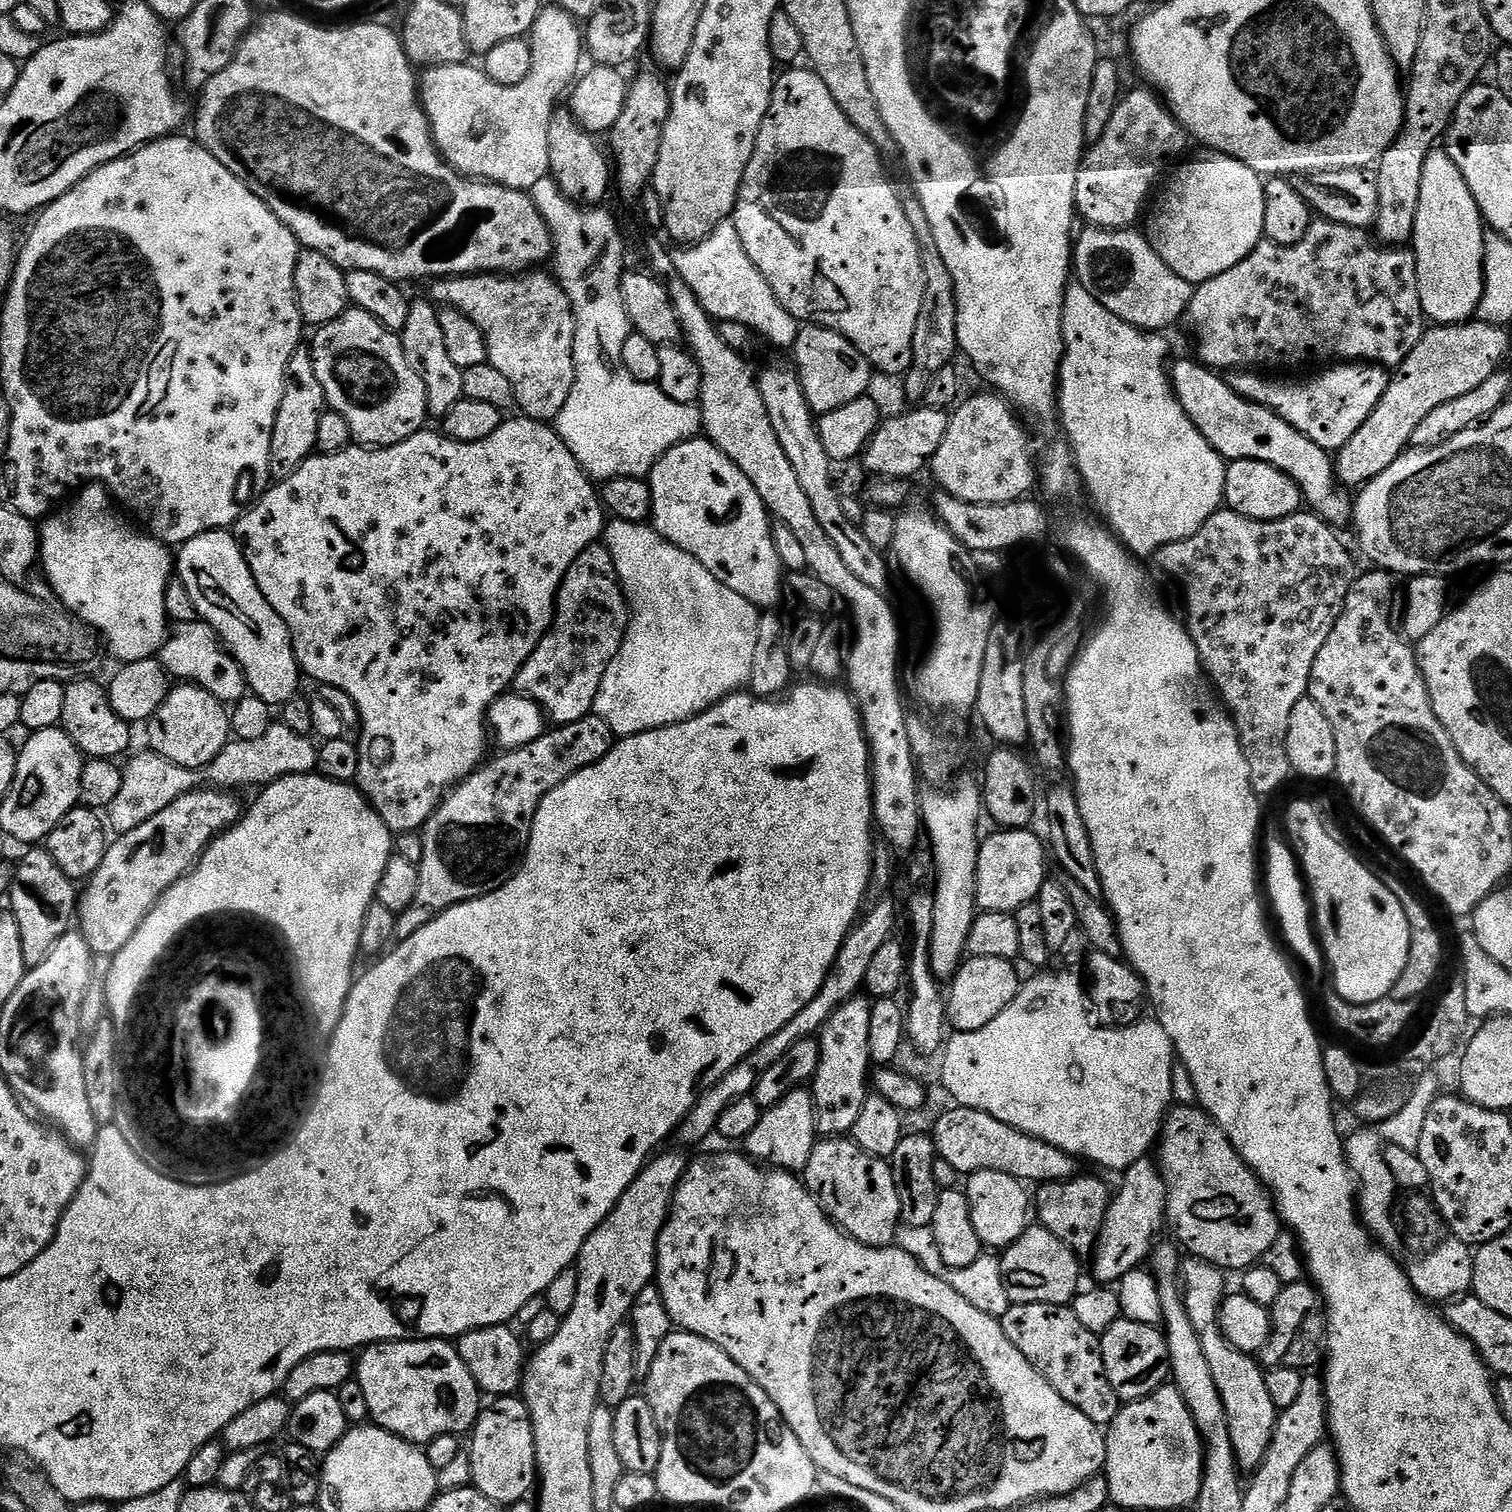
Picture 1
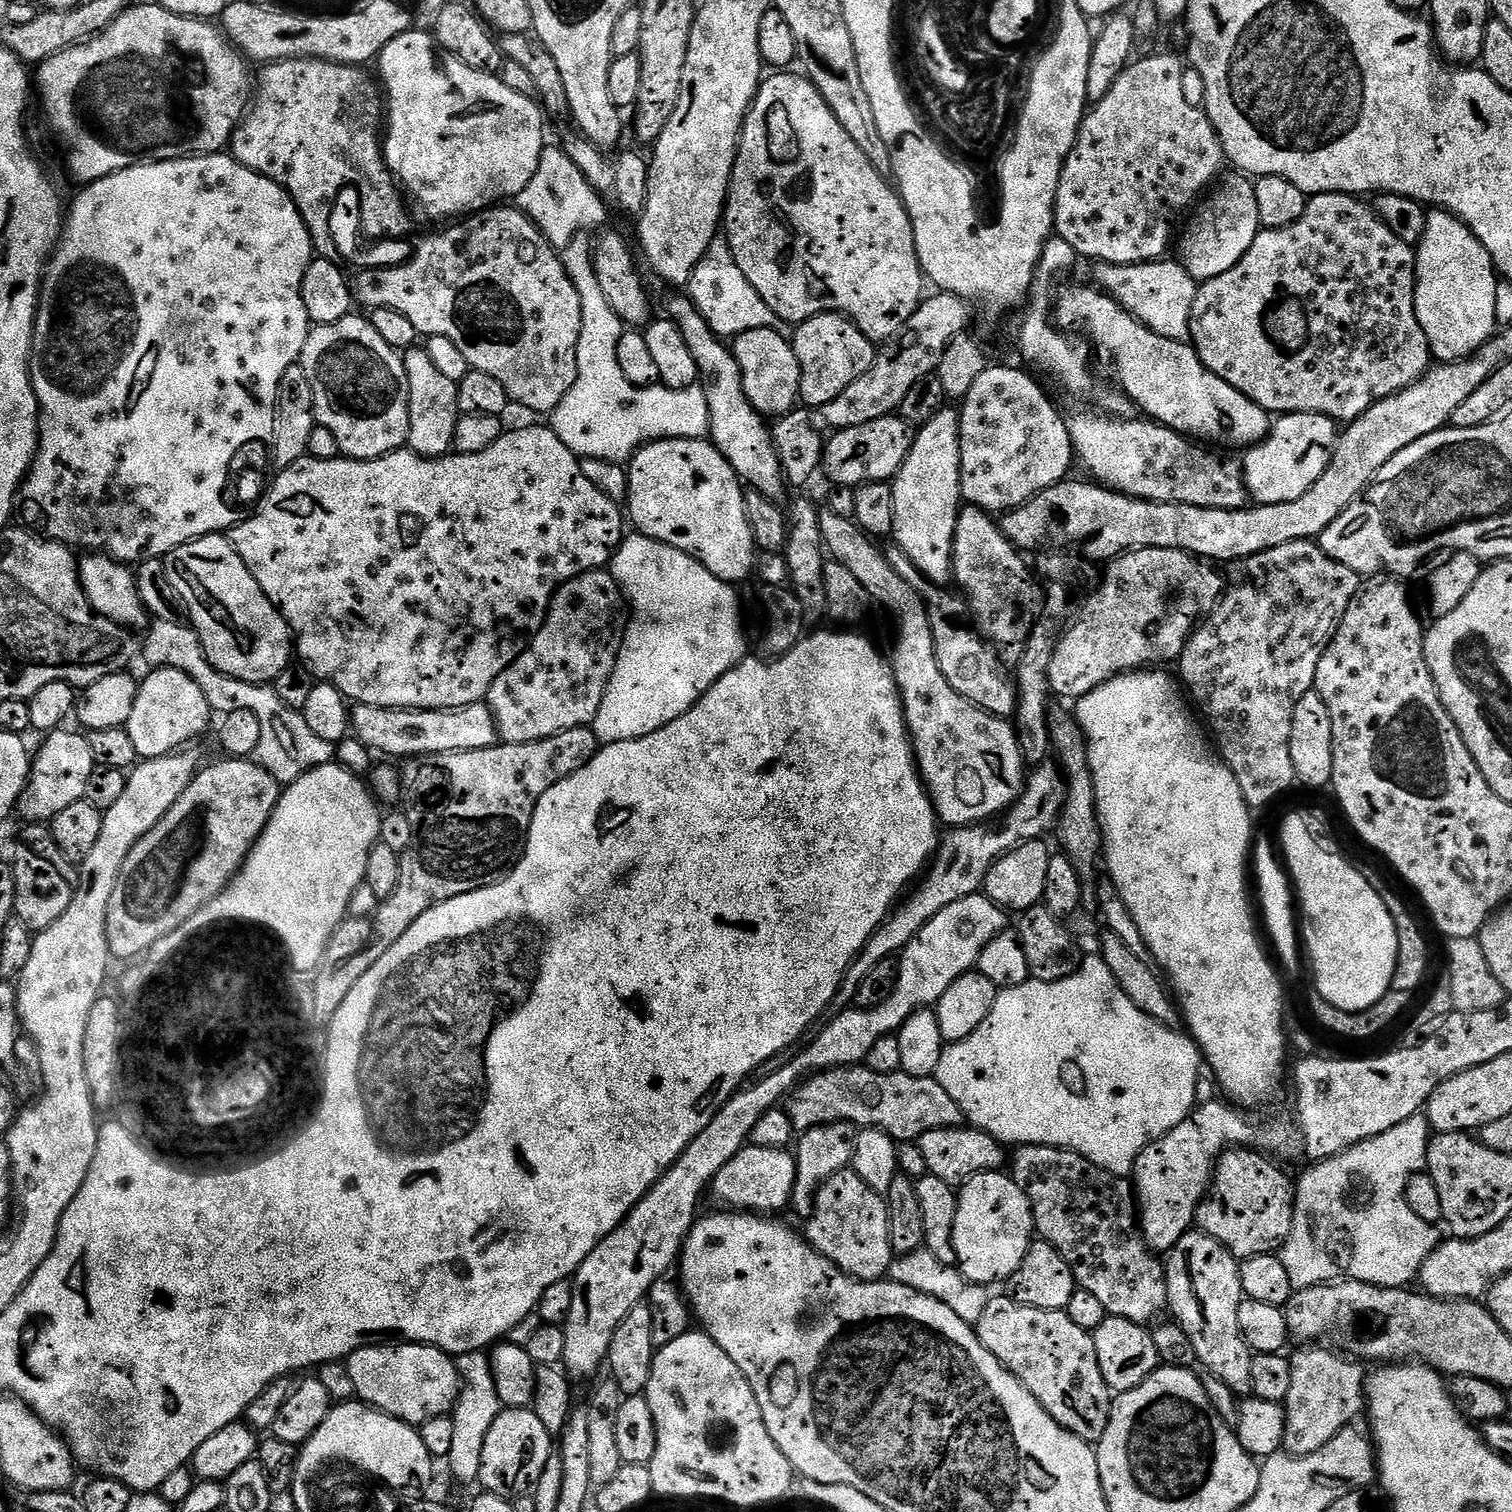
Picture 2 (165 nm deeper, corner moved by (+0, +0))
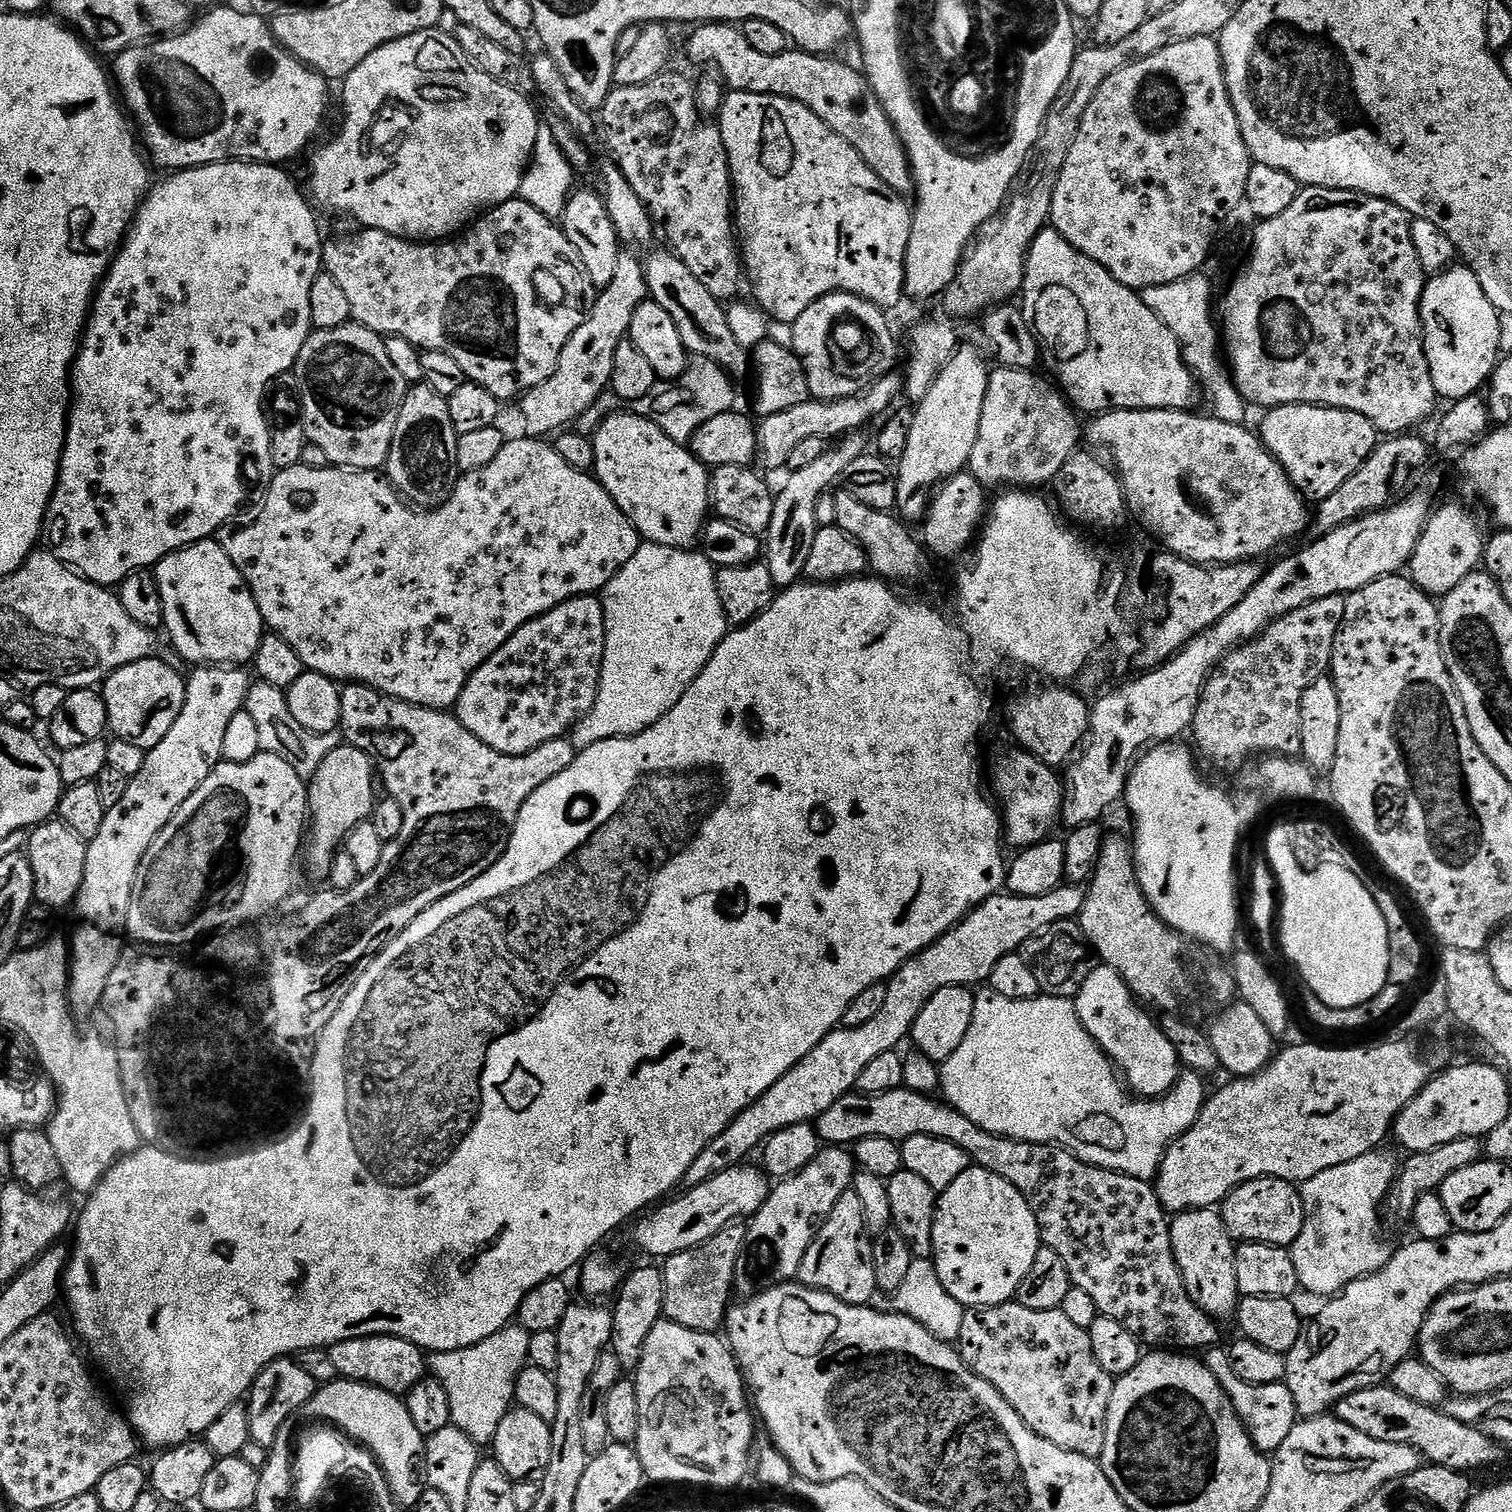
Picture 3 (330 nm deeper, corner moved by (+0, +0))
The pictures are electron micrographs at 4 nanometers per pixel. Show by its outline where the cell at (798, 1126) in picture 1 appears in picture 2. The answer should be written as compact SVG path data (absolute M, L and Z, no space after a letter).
M757 1144L746 1146L718 1174L710 1185L713 1192L720 1200L725 1200L725 1205L731 1206L738 1212L753 1214L780 1214L783 1208L789 1207L794 1190L796 1177L796 1157L791 1151L782 1148L763 1148Z

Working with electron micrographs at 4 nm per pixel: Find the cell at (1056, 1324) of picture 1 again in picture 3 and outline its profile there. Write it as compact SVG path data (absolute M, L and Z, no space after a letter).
M1015 1302L974 1308L965 1311L962 1318L958 1351L966 1366L990 1382L990 1386L994 1386L994 1390L998 1390L998 1394L1002 1394L1002 1398L1014 1406L1018 1418L1022 1418L1022 1422L1026 1422L1034 1434L1046 1438L1046 1442L1054 1442L1054 1446L1062 1446L1062 1450L1100 1457L1106 1438L1106 1418L1114 1378L1102 1370L1102 1366L1098 1366L1087 1328L1074 1326L1074 1322L1070 1322L1070 1318L1066 1318L1066 1314L1059 1308L1026 1310L1026 1306Z

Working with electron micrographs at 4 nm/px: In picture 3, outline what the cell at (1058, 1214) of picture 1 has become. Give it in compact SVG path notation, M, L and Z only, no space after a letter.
M903 1086L895 1088L894 1090L886 1090L882 1094L874 1094L873 1096L849 1094L838 1098L828 1110L821 1113L820 1116L817 1116L814 1121L814 1127L821 1141L828 1146L855 1146L862 1138L890 1138L891 1140L899 1142L911 1136L917 1136L918 1134L926 1134L934 1138L942 1138L946 1142L954 1142L954 1146L966 1150L969 1161L975 1167L985 1168L994 1174L998 1174L1002 1178L1006 1178L1006 1182L1010 1182L1010 1186L1014 1186L1021 1192L1026 1198L1030 1210L1034 1210L1034 1218L1040 1227L1041 1245L1050 1250L1054 1250L1054 1254L1058 1254L1058 1258L1062 1258L1062 1262L1066 1262L1066 1270L1072 1279L1072 1287L1083 1290L1086 1294L1090 1294L1090 1298L1094 1298L1094 1306L1099 1315L1109 1316L1118 1322L1122 1322L1122 1326L1126 1326L1126 1330L1130 1330L1130 1334L1134 1334L1134 1338L1138 1338L1141 1345L1147 1346L1152 1350L1196 1350L1192 1348L1204 1350L1209 1346L1216 1346L1221 1343L1220 1332L1216 1329L1217 1321L1213 1317L1207 1316L1192 1301L1190 1294L1186 1290L1184 1279L1178 1270L1178 1262L1174 1258L1172 1229L1170 1227L1169 1217L1160 1205L1160 1199L1158 1198L1155 1187L1149 1181L1139 1180L1138 1178L1127 1176L1121 1172L1111 1172L1105 1168L1088 1164L1085 1160L1080 1160L1072 1152L1068 1151L1067 1148L1062 1148L1058 1144L1035 1144L1029 1140L1013 1140L1010 1136L999 1136L993 1132L987 1132L986 1130L982 1130L982 1126L974 1126L974 1122L970 1122L970 1118L966 1118L957 1108L952 1107L951 1104L941 1102L939 1099L937 1099L938 1101L932 1099L936 1098L933 1098L927 1092L915 1092Z

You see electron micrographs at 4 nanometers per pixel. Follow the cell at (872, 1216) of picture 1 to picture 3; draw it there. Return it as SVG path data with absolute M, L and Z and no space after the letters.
M854 1190L846 1191L830 1210L830 1214L821 1223L811 1246L802 1258L802 1266L798 1277L799 1283L808 1288L820 1288L829 1292L847 1304L873 1303L872 1295L877 1295L876 1279L874 1278L874 1262L869 1233L864 1226L862 1201Z

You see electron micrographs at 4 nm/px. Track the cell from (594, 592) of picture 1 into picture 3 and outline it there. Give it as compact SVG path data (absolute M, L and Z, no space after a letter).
M599 595L575 596L553 608L540 620L532 620L504 643L468 680L454 715L474 738L494 750L511 756L530 754L542 742L567 737L594 706L600 689L600 671L604 661L604 605Z

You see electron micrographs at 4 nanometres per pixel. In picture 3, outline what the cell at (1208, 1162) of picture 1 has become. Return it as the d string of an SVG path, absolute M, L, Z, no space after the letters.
M1263 1176L1245 1184L1239 1184L1222 1205L1226 1230L1233 1241L1245 1244L1276 1244L1288 1248L1302 1234L1304 1203L1299 1187L1293 1181Z

